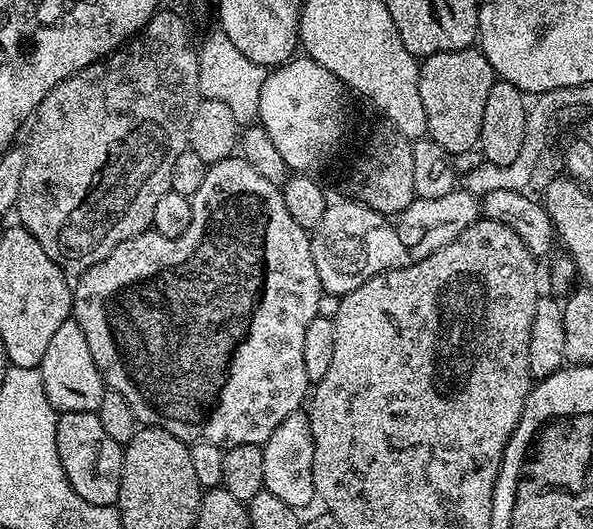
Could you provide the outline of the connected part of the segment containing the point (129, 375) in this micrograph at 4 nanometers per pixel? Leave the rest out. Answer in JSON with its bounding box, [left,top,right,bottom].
[71,155,323,447]

